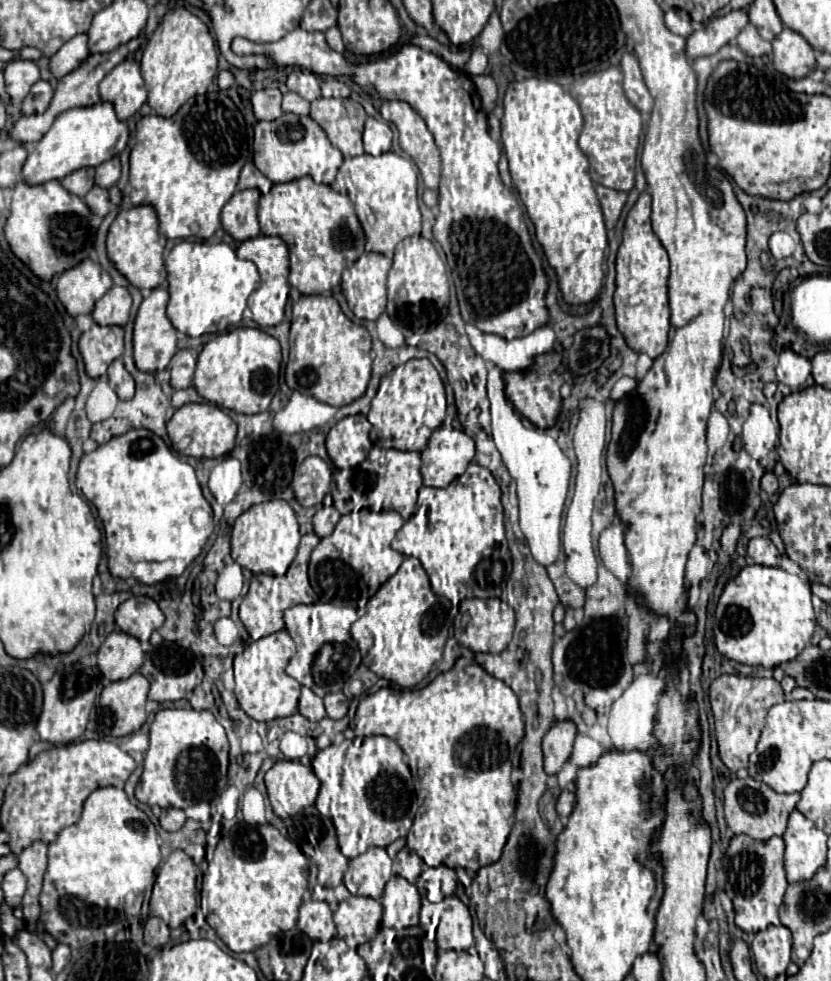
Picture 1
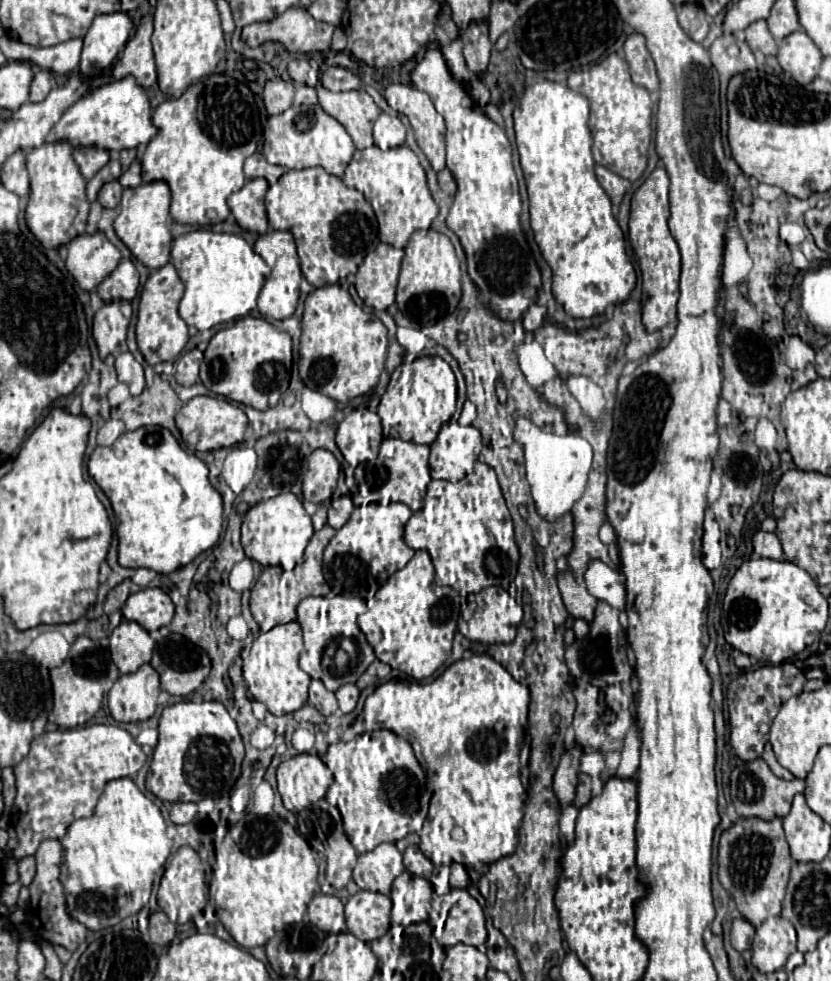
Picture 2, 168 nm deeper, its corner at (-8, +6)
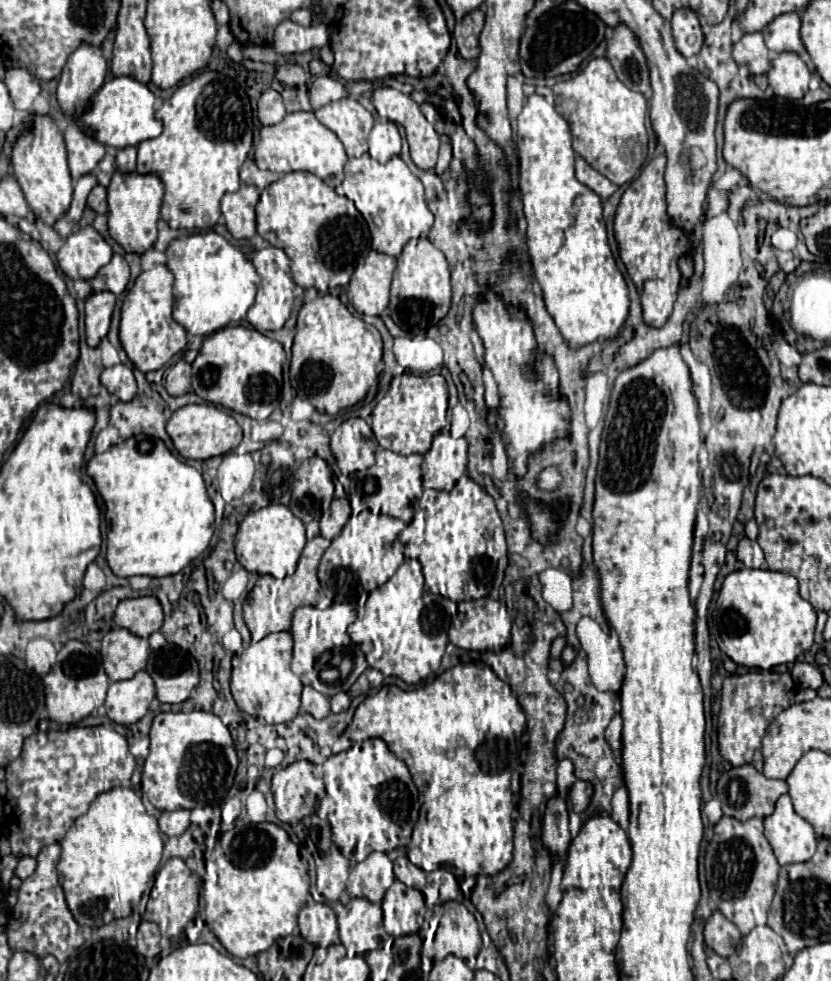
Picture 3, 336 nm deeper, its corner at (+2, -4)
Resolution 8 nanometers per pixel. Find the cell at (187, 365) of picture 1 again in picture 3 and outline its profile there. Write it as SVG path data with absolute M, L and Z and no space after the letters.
M178 360L174 366L166 368L164 388L170 396L182 396L190 392L190 370L192 366L186 360Z

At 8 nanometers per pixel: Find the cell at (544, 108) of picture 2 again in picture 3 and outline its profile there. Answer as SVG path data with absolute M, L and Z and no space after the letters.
M532 94L526 98L524 110L518 116L518 162L520 162L520 200L528 222L526 246L532 258L534 276L542 288L546 310L554 318L562 336L570 346L590 344L602 338L614 338L628 316L628 286L616 260L610 252L606 238L606 224L602 220L602 202L598 194L580 184L574 176L576 154L572 150L570 126L556 112L554 104L548 104L544 96Z

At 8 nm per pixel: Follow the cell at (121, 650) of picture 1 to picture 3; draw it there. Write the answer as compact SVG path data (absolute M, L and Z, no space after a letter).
M112 628L102 638L102 664L112 682L128 680L146 668L148 642L126 628Z

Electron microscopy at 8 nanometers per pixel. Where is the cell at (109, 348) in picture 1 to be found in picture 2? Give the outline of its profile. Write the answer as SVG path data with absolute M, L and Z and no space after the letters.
M128 300L106 302L94 316L92 336L98 344L100 356L106 358L114 352L114 348L126 340L126 328L132 316L132 308Z

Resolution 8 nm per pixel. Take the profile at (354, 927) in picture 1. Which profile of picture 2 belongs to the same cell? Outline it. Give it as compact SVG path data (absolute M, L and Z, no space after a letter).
M360 890L346 902L346 926L362 942L384 936L390 928L392 900L380 892Z

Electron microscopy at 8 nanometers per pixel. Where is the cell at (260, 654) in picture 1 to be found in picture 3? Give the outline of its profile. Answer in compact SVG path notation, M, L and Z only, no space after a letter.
M290 632L266 636L266 640L250 644L242 654L234 656L230 690L238 708L250 716L264 718L268 724L282 724L292 720L300 710L302 682L290 670L290 662L292 662Z

